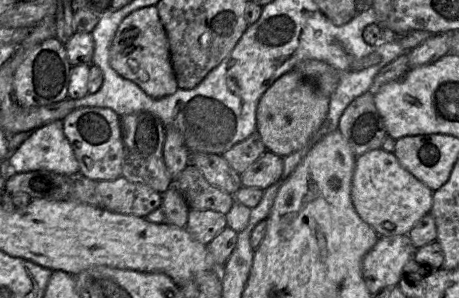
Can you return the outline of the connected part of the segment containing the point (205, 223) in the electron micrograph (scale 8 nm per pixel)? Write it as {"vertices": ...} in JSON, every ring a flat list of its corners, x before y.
{"vertices":[[189,209,185,229,193,239,204,245,208,245,226,227,226,216,222,213]]}

